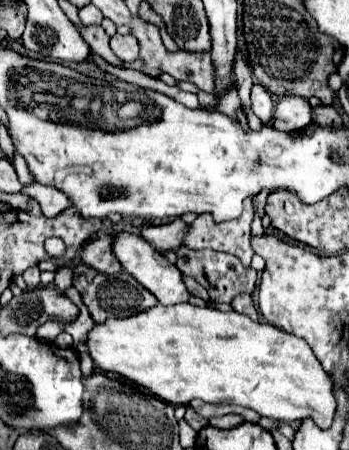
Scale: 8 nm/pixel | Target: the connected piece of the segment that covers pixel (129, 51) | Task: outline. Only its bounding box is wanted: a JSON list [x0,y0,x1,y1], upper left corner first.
[111,33,139,63]

